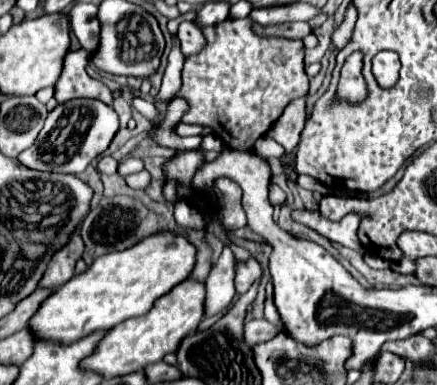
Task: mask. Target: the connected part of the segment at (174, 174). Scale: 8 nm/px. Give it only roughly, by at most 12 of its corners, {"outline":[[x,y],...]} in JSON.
{"outline":[[199,150],[177,153],[165,163],[163,195],[179,201],[175,181],[191,185],[202,166]]}

